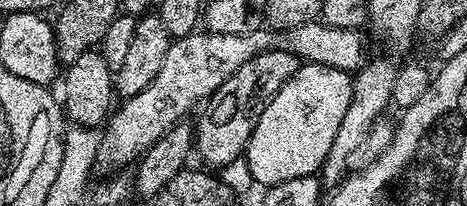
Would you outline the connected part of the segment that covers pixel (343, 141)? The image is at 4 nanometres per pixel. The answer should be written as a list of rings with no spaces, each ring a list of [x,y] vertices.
[[[370,57],[357,69],[356,74],[353,76],[354,88],[352,89],[352,105],[348,105],[348,113],[344,113],[344,121],[340,121],[340,130],[337,131],[335,139],[332,140],[332,149],[328,149],[328,157],[322,163],[320,179],[327,188],[337,188],[339,184],[347,178],[348,172],[346,172],[346,170],[349,169],[350,162],[354,159],[354,154],[356,154],[362,146],[367,146],[370,138],[370,130],[374,128],[375,123],[379,122],[379,120],[385,116],[382,114],[385,113],[386,106],[391,106],[393,85],[396,81],[399,68],[399,64],[394,64],[390,59],[372,59],[372,57]]]

